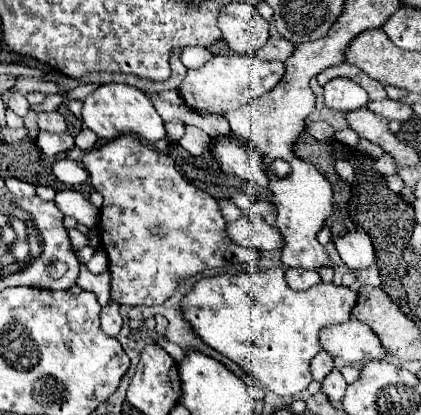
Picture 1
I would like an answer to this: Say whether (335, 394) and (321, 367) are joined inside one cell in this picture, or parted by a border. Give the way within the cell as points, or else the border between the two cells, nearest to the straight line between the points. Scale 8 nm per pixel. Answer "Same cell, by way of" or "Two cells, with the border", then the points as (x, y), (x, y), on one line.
Two cells, with the border (321, 383), (324, 381), (324, 378), (326, 378), (326, 376), (328, 376), (328, 374), (330, 374), (330, 372), (332, 372), (332, 370), (335, 368)

